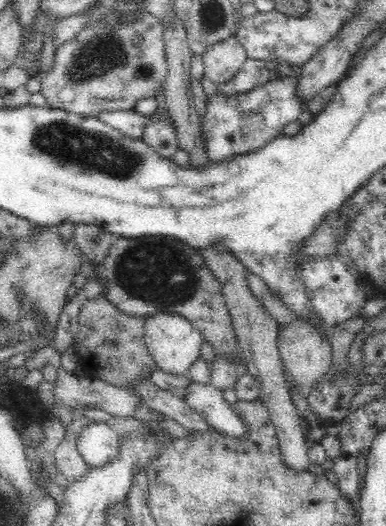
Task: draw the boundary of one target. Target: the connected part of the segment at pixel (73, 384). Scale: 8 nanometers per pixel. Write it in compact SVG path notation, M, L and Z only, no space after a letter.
M62 367L58 369L58 379L54 381L54 384L57 387L58 402L70 405L75 409L81 405L88 405L89 407L103 409L114 417L128 419L134 417L134 415L136 415L136 411L138 411L138 407L140 407L141 399L138 398L134 392L126 388L105 382L100 378L77 378L74 374L69 374L66 372L66 370L64 370Z

